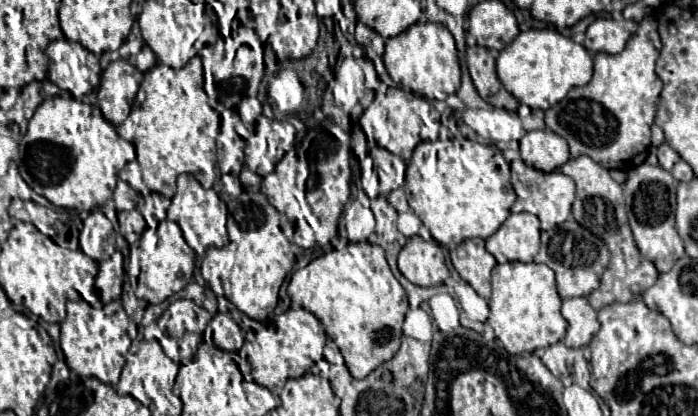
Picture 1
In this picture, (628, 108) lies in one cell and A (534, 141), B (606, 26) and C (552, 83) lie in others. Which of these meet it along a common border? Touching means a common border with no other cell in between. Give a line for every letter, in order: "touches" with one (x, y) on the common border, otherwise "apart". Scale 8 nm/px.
A: touches (562, 137)
B: touches (623, 49)
C: touches (574, 86)

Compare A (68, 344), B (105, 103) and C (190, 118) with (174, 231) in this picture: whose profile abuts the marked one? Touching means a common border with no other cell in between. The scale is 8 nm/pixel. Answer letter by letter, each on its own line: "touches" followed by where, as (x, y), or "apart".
A: apart
B: apart
C: touches (141, 265)

